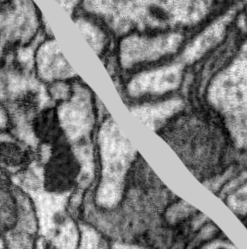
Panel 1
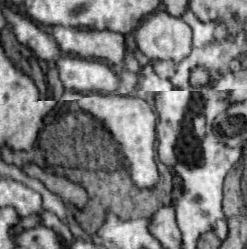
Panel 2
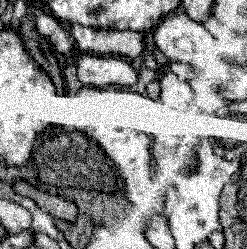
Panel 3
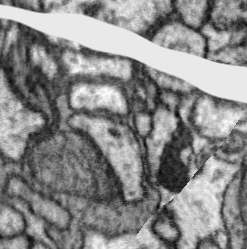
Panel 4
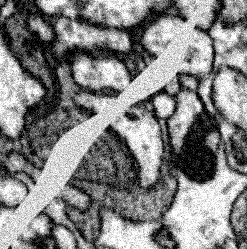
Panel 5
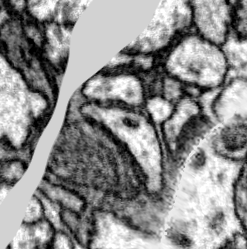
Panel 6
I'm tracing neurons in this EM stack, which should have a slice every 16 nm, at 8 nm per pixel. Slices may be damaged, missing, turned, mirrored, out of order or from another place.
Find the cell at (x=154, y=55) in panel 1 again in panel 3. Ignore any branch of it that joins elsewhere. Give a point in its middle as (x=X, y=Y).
(x=105, y=42)

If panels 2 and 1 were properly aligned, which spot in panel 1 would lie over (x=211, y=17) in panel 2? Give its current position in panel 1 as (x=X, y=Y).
(x=18, y=38)

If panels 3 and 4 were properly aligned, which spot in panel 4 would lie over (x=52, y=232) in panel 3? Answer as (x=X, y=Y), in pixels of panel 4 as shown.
(x=45, y=240)

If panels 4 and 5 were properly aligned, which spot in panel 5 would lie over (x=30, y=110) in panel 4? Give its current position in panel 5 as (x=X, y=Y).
(x=28, y=74)

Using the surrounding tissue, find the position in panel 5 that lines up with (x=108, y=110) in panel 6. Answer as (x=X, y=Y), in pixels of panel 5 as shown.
(x=103, y=99)

